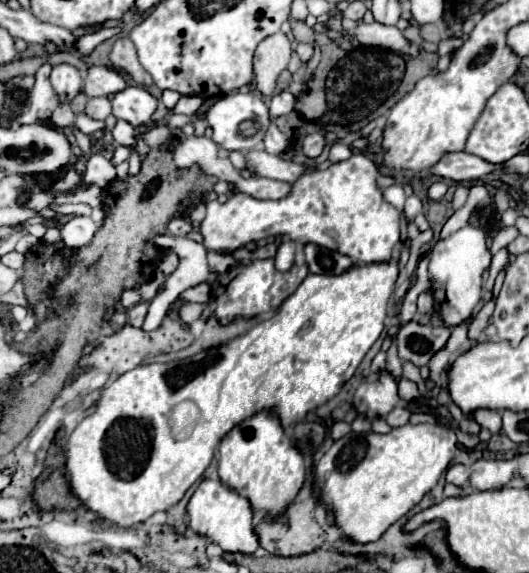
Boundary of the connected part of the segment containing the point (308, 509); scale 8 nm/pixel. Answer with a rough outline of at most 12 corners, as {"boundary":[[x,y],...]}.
{"boundary":[[311,474],[277,522],[253,526],[275,556],[321,548],[327,534],[311,516]]}

